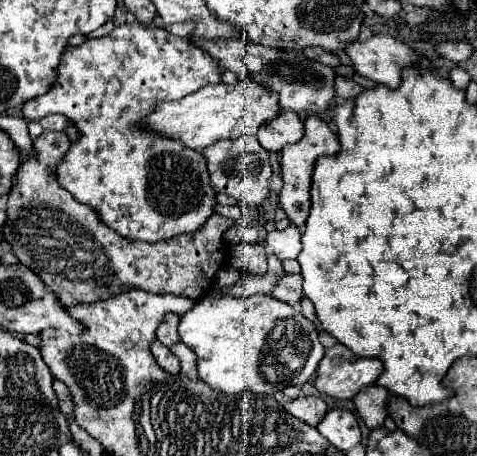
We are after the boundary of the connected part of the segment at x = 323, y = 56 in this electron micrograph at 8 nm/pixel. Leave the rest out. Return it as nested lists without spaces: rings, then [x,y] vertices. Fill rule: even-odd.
[[[312,49],[312,59],[322,63],[322,65],[328,65],[328,67],[338,67],[340,65],[338,59],[332,53],[324,51],[324,49]]]

